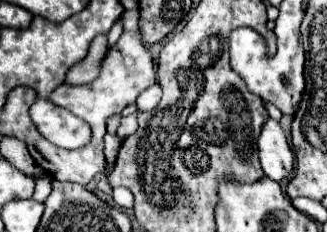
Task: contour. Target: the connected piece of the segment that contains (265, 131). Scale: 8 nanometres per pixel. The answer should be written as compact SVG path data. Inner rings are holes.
M268 117L262 125L262 133L258 139L260 161L266 177L274 181L290 179L294 173L294 155L286 141L286 133L280 121Z

